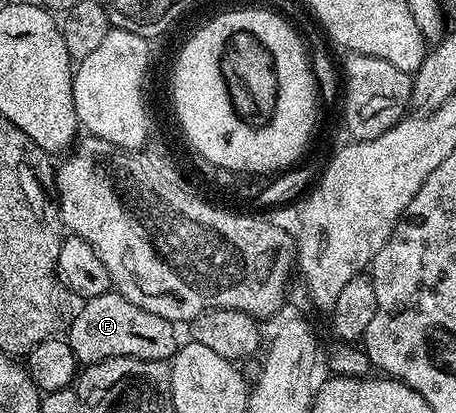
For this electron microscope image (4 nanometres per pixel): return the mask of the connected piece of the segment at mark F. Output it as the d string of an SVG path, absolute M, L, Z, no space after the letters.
M116 290L104 291L99 297L84 300L80 306L77 316L70 321L67 332L78 364L102 363L119 357L169 361L177 353L179 340L175 324L159 317L159 313L147 313L147 309L131 305L131 301L117 294Z

